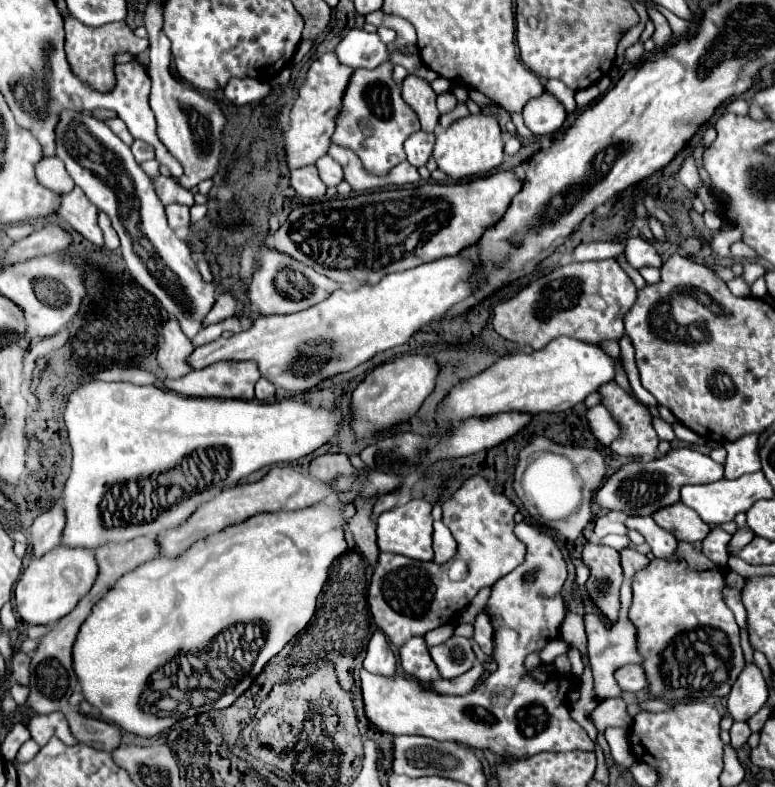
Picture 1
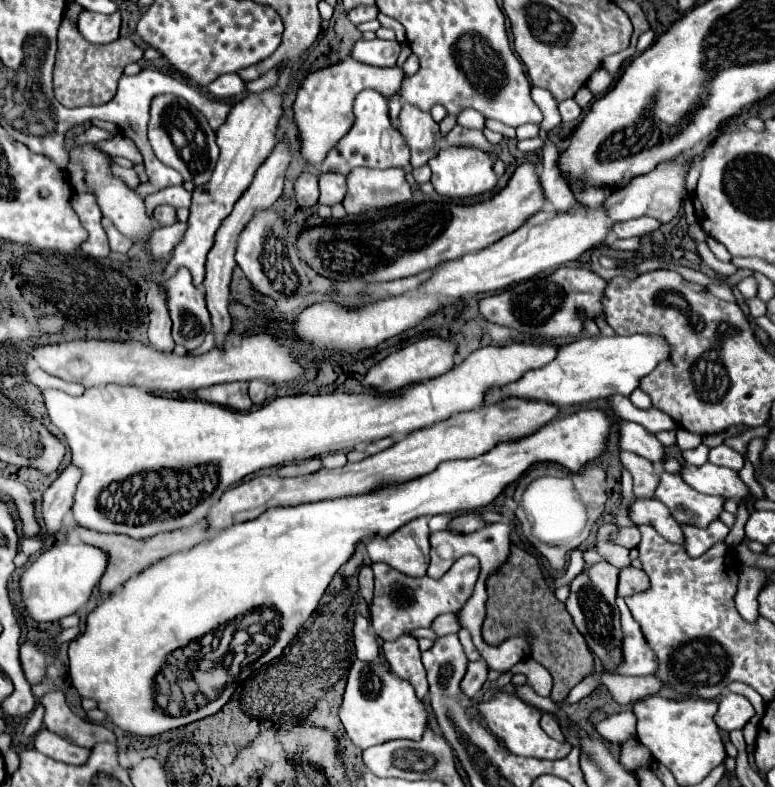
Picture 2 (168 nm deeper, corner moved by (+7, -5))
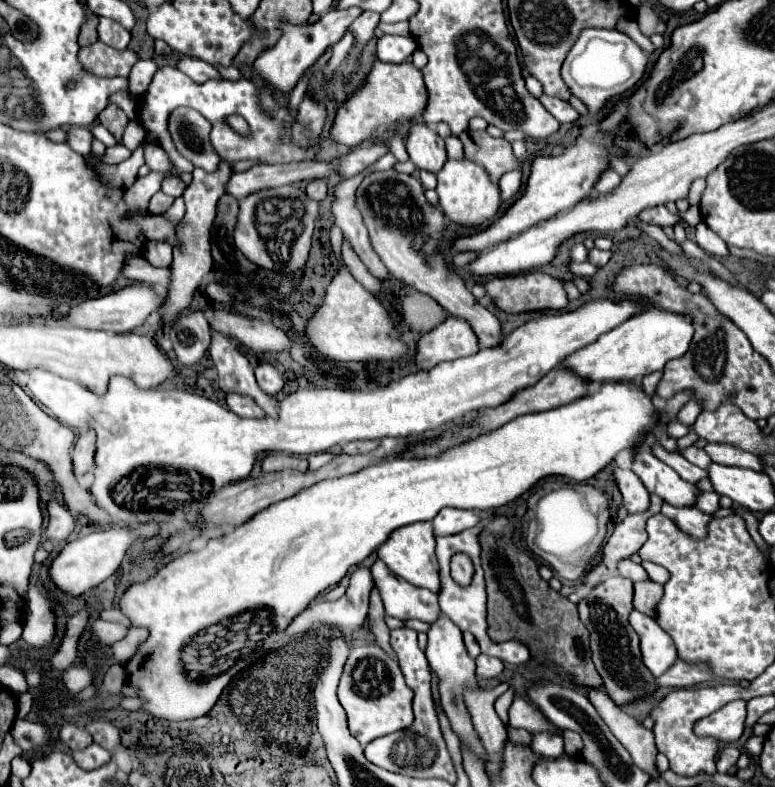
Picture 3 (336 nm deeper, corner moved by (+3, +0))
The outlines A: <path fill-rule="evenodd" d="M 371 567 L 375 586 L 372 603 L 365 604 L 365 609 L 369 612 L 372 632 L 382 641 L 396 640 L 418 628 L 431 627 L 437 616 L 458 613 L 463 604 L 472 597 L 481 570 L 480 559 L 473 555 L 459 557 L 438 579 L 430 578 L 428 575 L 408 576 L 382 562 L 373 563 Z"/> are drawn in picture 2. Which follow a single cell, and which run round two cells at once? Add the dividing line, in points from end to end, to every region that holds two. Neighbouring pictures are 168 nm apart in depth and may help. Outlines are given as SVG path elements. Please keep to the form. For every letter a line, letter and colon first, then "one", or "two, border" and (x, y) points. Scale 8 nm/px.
A: one

